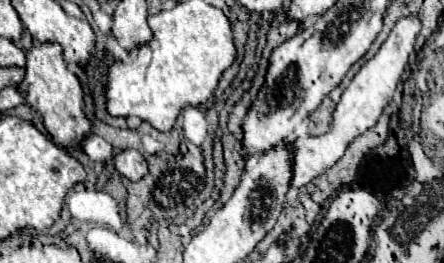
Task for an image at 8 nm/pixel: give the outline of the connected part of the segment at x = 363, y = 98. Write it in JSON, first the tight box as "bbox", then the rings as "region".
{"bbox":[288,18,420,188],"region":[[[402,18],[386,38],[382,48],[378,50],[378,54],[362,66],[362,70],[354,76],[346,92],[342,94],[334,110],[334,120],[330,124],[330,130],[322,136],[298,136],[288,142],[288,148],[292,152],[292,180],[290,180],[292,188],[302,188],[310,184],[318,174],[334,166],[344,156],[346,148],[354,142],[354,138],[358,138],[378,122],[382,110],[392,100],[396,84],[402,78],[404,66],[408,64],[408,56],[414,48],[414,38],[418,32],[420,32],[418,20]]]}

